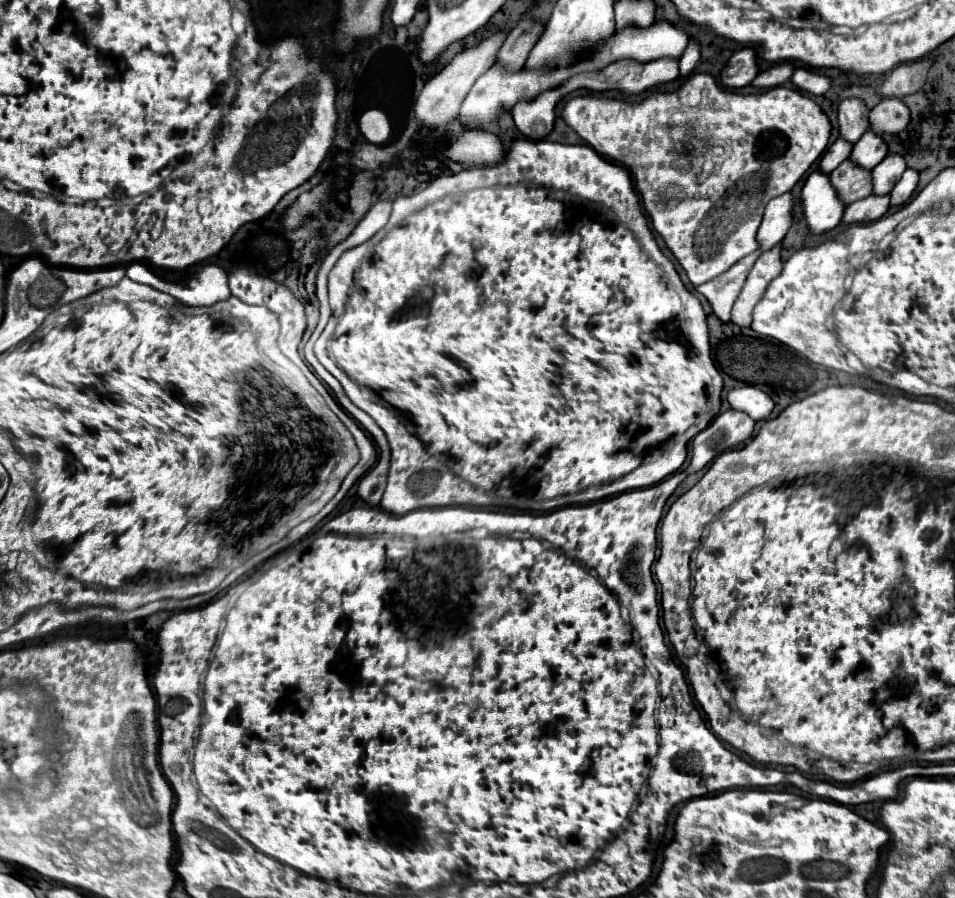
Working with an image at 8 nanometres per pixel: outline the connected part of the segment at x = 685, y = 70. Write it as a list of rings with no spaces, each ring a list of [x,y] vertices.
[[[693,38],[693,40],[689,42],[689,46],[687,46],[685,54],[683,54],[683,56],[681,56],[681,60],[679,60],[681,76],[689,76],[689,74],[693,72],[693,68],[697,66],[699,58],[701,58],[701,44],[699,44],[699,40],[695,40],[695,38]]]

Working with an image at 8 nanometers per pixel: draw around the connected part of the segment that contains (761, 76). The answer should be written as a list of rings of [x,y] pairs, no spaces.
[[[779,62],[773,64],[769,68],[765,68],[763,72],[757,74],[757,78],[753,80],[755,86],[759,88],[773,88],[773,86],[781,86],[783,82],[787,82],[793,76],[793,64],[791,62]]]

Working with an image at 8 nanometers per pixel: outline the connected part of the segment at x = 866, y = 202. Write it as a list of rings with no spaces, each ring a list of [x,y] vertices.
[[[889,194],[883,196],[867,196],[863,200],[857,200],[853,204],[847,206],[845,216],[843,216],[843,224],[853,224],[853,222],[865,222],[865,220],[877,220],[883,214],[889,212]]]

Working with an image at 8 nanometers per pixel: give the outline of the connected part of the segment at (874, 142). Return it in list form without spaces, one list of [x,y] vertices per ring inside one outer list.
[[[867,130],[861,140],[855,142],[853,146],[853,162],[865,166],[865,168],[875,168],[885,156],[889,154],[889,146],[883,140],[881,134],[875,134],[873,130]]]

